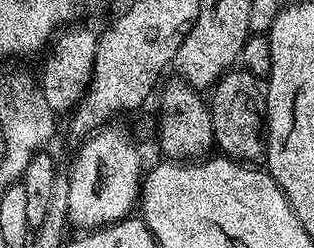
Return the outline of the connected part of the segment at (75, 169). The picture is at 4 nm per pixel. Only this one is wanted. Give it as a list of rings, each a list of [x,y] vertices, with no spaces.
[[[117,124],[102,126],[78,146],[81,147],[78,148],[77,155],[73,158],[73,166],[71,165],[69,170],[70,206],[68,221],[74,227],[75,225],[81,226],[77,228],[88,232],[130,217],[139,202],[143,169],[141,170],[141,154],[137,151],[136,144],[129,139],[128,132],[120,130]]]

